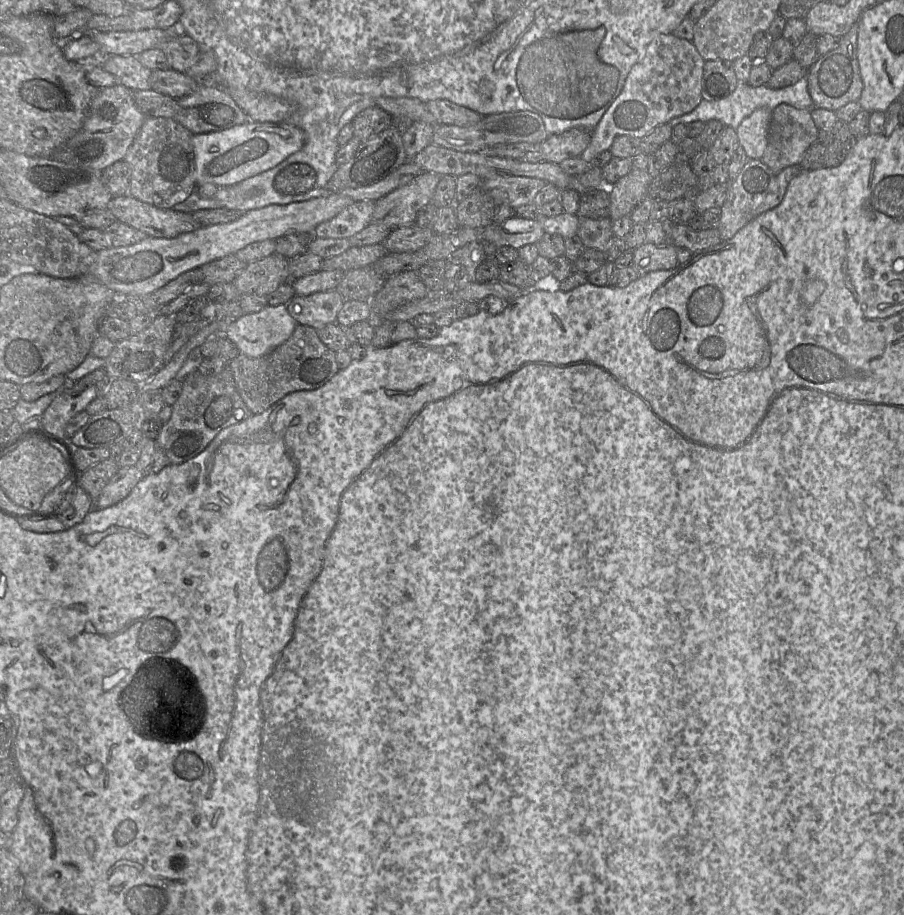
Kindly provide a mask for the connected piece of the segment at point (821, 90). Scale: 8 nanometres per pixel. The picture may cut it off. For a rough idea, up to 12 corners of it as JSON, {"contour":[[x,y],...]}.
{"contour":[[859,20],[808,69],[815,108],[836,112],[863,91]]}

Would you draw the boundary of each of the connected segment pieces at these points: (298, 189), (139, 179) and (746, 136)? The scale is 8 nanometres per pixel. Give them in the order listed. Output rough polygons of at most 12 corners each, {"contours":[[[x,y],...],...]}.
{"contours":[[[298,162],[274,177],[274,190],[297,194],[316,188],[316,170]],[[147,116],[123,159],[128,195],[172,208],[196,190],[192,138]],[[759,108],[736,129],[749,159],[766,149],[772,110]]]}

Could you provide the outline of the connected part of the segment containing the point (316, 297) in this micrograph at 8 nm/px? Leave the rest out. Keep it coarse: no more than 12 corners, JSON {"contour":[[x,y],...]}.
{"contour":[[336,290],[295,296],[287,303],[297,324],[337,322],[346,300]]}

